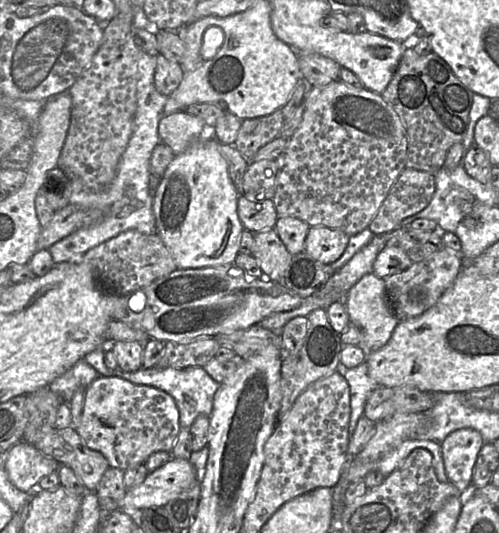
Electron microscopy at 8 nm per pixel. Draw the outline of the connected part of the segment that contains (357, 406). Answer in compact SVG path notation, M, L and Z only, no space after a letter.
M366 361L353 368L346 368L339 364L337 370L345 377L350 388L349 433L351 436L360 416L364 413L367 398L376 388L383 386L370 378Z

